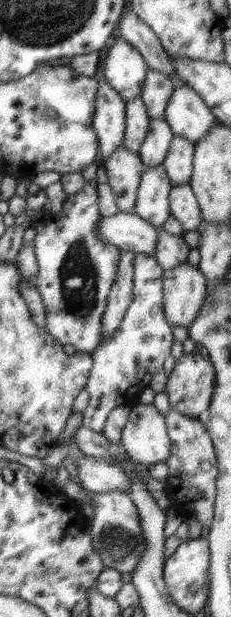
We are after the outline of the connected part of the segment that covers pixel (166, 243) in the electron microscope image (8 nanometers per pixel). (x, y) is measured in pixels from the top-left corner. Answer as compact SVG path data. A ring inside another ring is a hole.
M156 227L158 241L153 260L160 264L163 270L178 267L187 261L191 247L186 244L182 235L173 235L161 227Z

